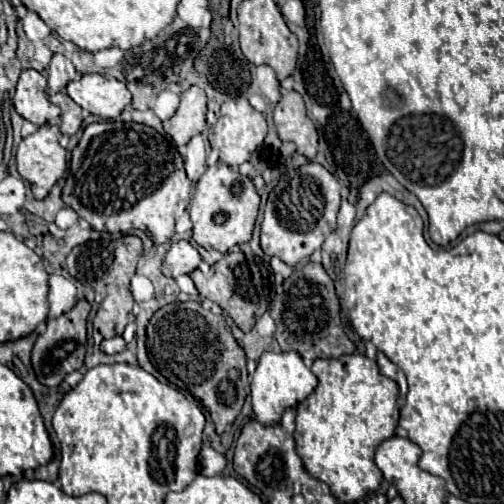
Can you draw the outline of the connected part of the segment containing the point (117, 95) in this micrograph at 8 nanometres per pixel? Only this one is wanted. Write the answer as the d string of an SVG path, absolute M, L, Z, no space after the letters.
M98 73L82 75L78 81L68 83L68 95L86 111L100 119L114 119L130 105L132 95L126 83L116 77L102 77Z

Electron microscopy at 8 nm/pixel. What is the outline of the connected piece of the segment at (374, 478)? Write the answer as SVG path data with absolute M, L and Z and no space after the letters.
M342 355L338 359L316 359L312 373L318 377L318 387L306 401L298 405L296 417L296 451L306 471L330 485L332 495L342 503L354 503L374 493L382 481L382 471L374 463L376 447L394 435L398 425L398 385L378 371L376 361L366 355Z

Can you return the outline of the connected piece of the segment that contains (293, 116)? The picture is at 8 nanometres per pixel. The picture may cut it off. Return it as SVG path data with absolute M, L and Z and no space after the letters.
M282 89L282 99L274 107L274 125L282 141L296 143L298 153L306 155L308 159L316 157L318 133L306 115L302 97L296 91Z

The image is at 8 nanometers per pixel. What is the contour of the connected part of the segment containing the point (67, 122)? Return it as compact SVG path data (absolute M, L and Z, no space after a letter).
M54 93L50 95L50 101L62 109L60 131L66 135L74 135L82 125L82 109L66 93Z

